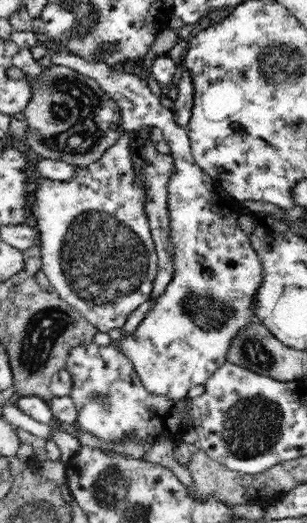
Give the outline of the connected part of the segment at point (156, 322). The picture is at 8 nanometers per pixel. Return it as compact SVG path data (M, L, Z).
M68 51L51 53L51 64L68 66L98 81L100 87L121 109L122 128L126 133L140 131L142 127L155 126L163 130L163 138L170 146L175 169L167 186L167 208L170 217L170 236L174 245L174 276L138 329L130 337L124 337L119 342L123 354L134 363L136 373L146 390L154 394L165 394L174 400L186 397L192 387L204 385L218 368L224 366L226 354L230 352L230 344L234 342L234 336L240 334L242 327L260 324L256 294L263 279L263 266L256 249L238 223L237 215L241 214L240 203L195 163L186 127L180 128L176 124L173 110L162 106L161 97L154 95L146 81L138 75L116 72L103 62L90 62Z

